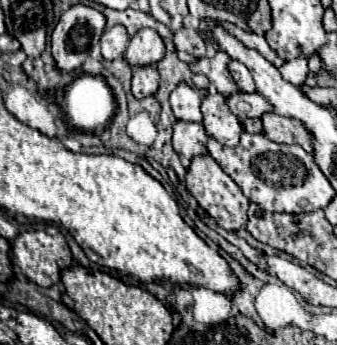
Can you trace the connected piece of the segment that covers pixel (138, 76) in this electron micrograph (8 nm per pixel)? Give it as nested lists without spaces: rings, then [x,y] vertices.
[[[138,66],[132,76],[132,94],[136,98],[146,98],[158,90],[158,70],[154,66]]]

